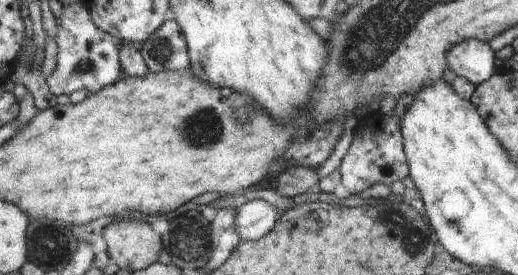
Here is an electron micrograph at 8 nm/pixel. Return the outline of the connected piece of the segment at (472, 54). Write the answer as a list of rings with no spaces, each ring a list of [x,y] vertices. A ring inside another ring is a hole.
[[[462,40],[449,50],[447,64],[450,69],[477,86],[485,82],[498,69],[496,56],[489,43],[482,40]]]

